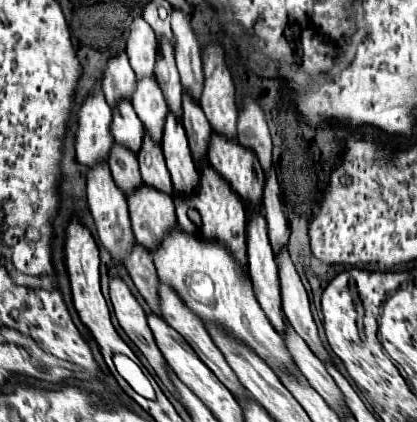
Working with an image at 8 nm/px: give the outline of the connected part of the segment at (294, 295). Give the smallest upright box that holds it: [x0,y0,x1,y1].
[276,250,334,364]

